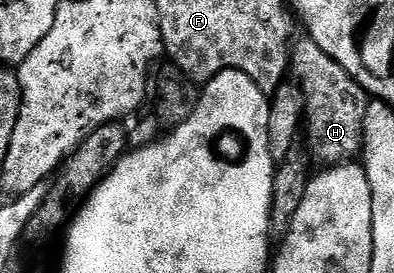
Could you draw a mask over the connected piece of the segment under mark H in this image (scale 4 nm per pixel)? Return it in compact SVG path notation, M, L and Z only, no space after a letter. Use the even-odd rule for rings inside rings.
M309 38L299 39L293 45L290 68L296 85L303 92L305 104L304 134L310 139L308 151L319 165L333 166L353 161L363 151L362 123L368 111L368 93L316 42Z

